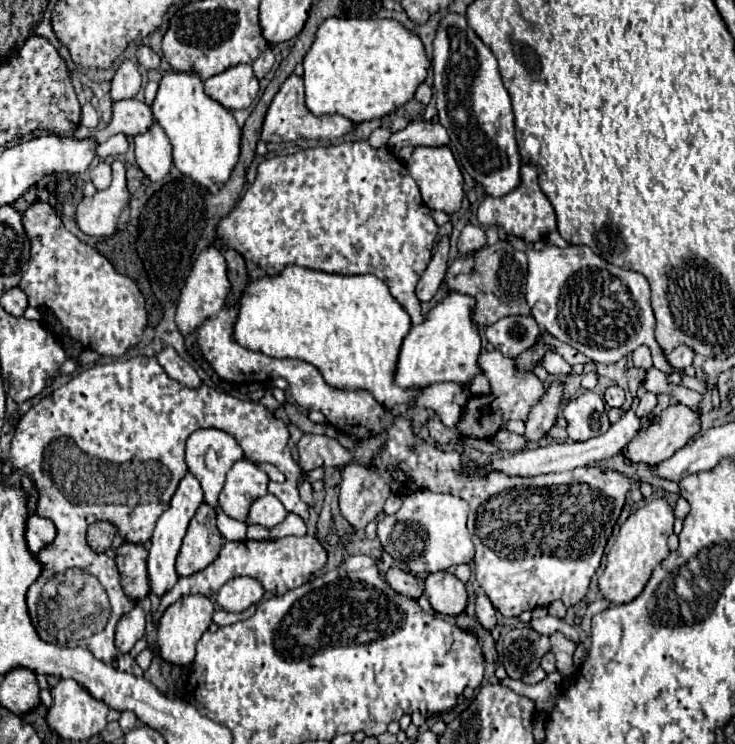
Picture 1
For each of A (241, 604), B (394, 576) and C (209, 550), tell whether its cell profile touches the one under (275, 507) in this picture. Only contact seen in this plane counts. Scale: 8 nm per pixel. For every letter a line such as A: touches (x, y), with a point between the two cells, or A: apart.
A: apart
B: apart
C: apart

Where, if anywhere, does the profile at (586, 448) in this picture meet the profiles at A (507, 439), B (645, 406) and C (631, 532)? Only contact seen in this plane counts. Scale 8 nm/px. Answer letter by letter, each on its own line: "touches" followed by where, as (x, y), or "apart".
A: touches (517, 451)
B: touches (640, 417)
C: apart

